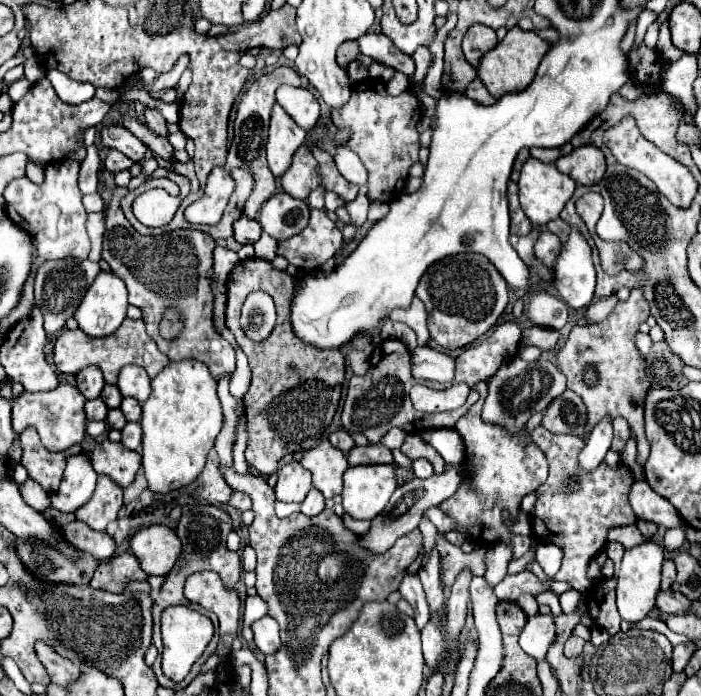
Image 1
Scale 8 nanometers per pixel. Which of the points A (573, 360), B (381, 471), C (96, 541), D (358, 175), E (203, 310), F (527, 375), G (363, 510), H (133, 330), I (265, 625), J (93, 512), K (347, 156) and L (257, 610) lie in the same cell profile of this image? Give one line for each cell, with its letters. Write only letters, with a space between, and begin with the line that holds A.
A
B G
C
D K
E
F
H
I
J
L

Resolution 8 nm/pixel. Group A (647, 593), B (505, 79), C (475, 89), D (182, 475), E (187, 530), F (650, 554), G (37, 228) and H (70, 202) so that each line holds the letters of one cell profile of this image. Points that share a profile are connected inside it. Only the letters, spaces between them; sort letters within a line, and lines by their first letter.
A F
B
C
D
E
G H

